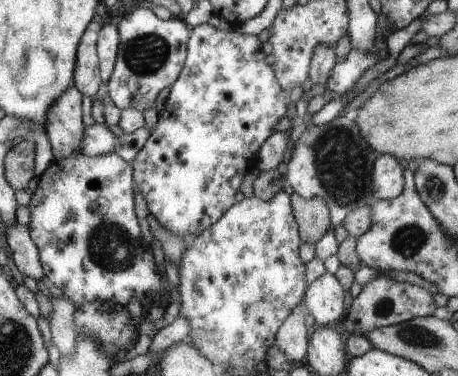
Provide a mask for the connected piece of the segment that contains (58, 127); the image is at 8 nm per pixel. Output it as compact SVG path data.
M72 85L49 109L44 128L56 160L81 151L86 126L83 101L81 90Z

